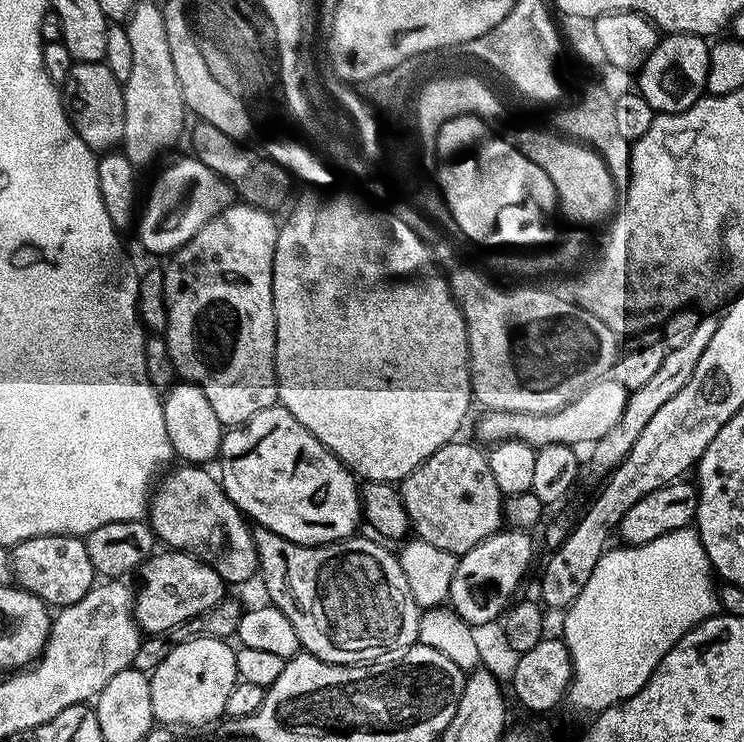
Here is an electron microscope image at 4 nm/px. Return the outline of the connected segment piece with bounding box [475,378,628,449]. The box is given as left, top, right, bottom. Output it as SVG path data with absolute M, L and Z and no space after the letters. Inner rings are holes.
M610 378L595 380L578 398L571 400L562 410L550 414L522 414L521 412L485 411L484 417L476 424L477 441L485 445L501 444L504 440L521 440L537 449L551 444L570 444L573 446L591 446L603 438L609 430L618 426L618 418L622 418L622 410L626 410L628 391L626 386L614 382Z

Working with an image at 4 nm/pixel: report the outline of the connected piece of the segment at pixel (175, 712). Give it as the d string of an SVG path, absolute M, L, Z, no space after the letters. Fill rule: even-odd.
M209 636L184 638L150 673L150 706L154 706L157 721L164 726L212 726L224 716L226 698L237 683L236 648L229 641Z

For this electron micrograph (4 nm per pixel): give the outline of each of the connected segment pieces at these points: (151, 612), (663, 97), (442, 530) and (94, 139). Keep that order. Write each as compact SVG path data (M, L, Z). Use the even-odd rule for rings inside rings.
M160 550L145 562L138 569L140 576L140 592L134 596L134 611L136 613L136 623L140 625L140 631L144 634L166 634L172 628L180 628L187 625L190 618L218 606L218 602L225 599L226 585L224 580L206 562L202 562L197 556L191 556L185 552L175 550Z
M668 34L663 39L649 51L648 59L644 61L644 66L638 73L638 91L646 98L646 102L650 102L652 111L657 114L685 112L705 95L708 86L710 44L703 36Z
M453 442L434 450L418 470L399 485L411 531L438 550L462 554L478 542L501 531L504 524L504 496L490 471L488 452L483 447Z
M103 62L73 63L70 74L62 85L62 95L72 128L93 152L103 154L115 149L123 141L126 122L124 86L118 78L114 78L114 74L110 74Z

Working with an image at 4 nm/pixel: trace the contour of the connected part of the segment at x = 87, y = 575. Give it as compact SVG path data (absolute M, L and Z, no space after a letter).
M35 536L15 545L10 555L15 583L57 609L82 602L98 580L84 540L78 536Z

